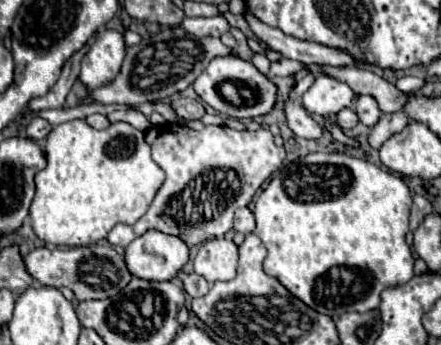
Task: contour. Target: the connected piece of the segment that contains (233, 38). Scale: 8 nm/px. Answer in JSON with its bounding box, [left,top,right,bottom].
[222,29,252,59]

